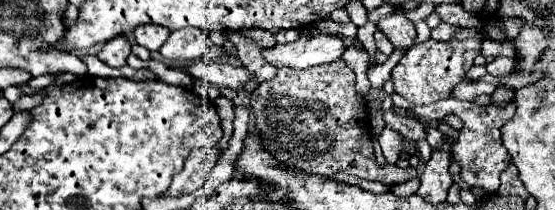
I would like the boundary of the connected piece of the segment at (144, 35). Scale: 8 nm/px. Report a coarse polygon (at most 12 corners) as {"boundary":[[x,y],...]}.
{"boundary":[[141,25],[133,31],[145,49],[159,51],[169,31],[161,25]]}

